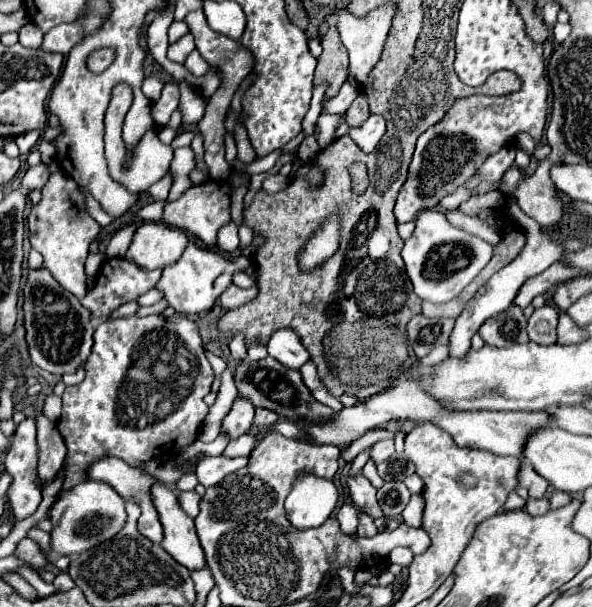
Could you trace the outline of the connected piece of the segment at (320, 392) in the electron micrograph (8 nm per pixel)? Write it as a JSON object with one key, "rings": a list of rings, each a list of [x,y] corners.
{"rings":[[[308,360],[308,362],[300,368],[300,374],[302,374],[304,384],[308,386],[308,390],[312,392],[312,396],[314,396],[318,402],[330,406],[334,412],[340,412],[340,410],[344,408],[342,402],[340,402],[336,396],[332,396],[332,394],[324,388],[324,384],[320,382],[320,378],[318,378],[318,374],[316,374],[316,366],[314,366],[312,360]]]}

